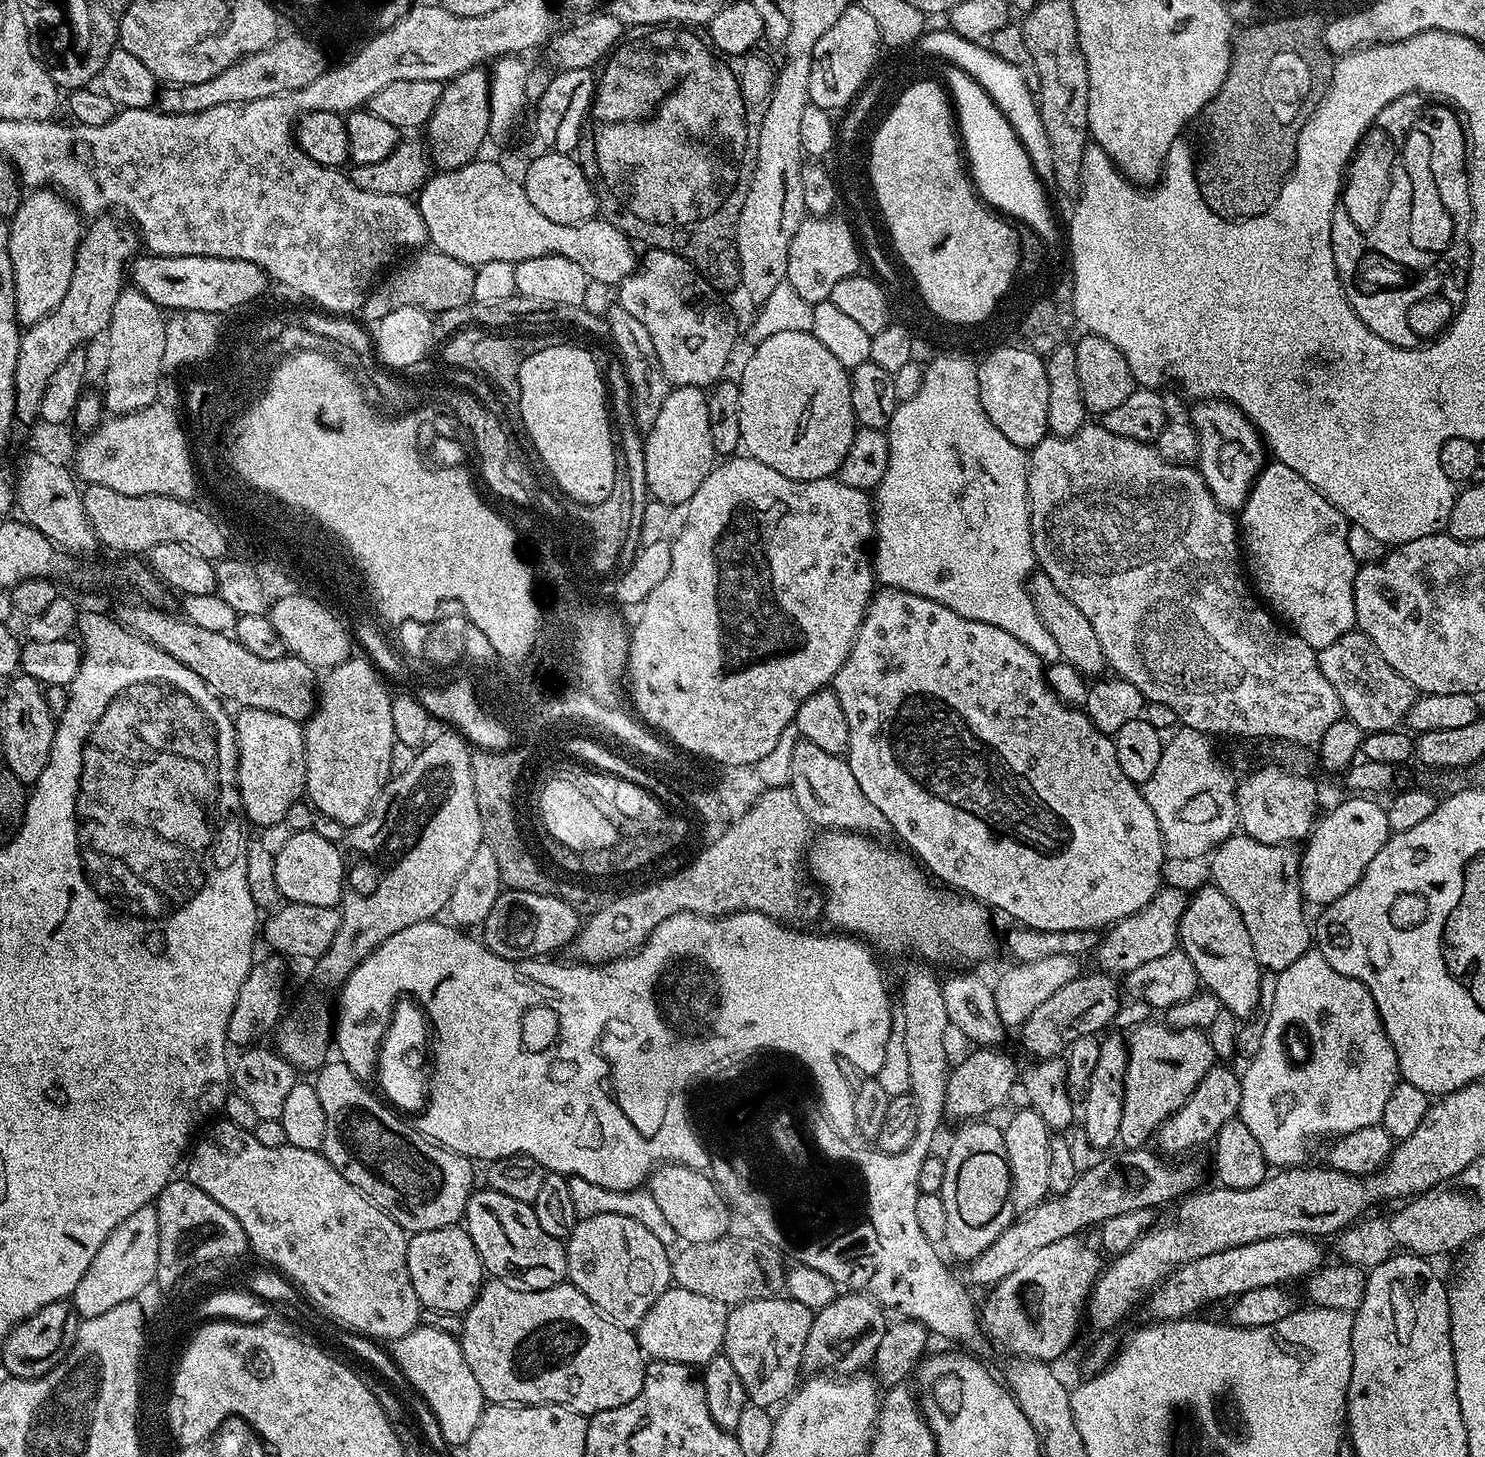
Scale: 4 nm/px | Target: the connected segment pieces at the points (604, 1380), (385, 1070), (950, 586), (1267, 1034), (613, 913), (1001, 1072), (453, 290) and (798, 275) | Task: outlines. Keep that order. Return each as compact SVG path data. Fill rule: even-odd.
M492 1278L481 1288L479 1294L476 1295L476 1301L470 1305L467 1312L463 1313L462 1319L464 1329L458 1338L460 1349L466 1358L466 1363L470 1365L471 1372L474 1373L474 1379L478 1381L478 1386L482 1386L482 1394L488 1404L510 1404L513 1406L561 1404L590 1418L596 1412L614 1410L614 1406L626 1406L626 1402L630 1402L630 1398L636 1397L638 1390L642 1390L646 1357L641 1352L640 1343L637 1342L635 1335L629 1329L618 1326L613 1320L603 1316L594 1306L594 1302L590 1302L590 1298L586 1298L586 1294L582 1294L582 1290L578 1290L570 1283L565 1282L541 1292L529 1292L516 1287L515 1284L508 1283L506 1280Z
M401 997L389 1015L388 1032L380 1045L376 1070L385 1099L399 1111L423 1111L427 1107L428 1093L432 1088L432 1074L428 1072L430 1056L430 1026L423 1009L409 997Z
M954 358L936 361L924 381L923 392L897 403L896 412L890 418L886 431L890 446L890 462L886 466L886 479L874 489L874 515L876 517L874 571L877 581L885 588L897 588L906 590L910 594L918 594L922 598L930 598L954 610L954 614L962 614L962 618L967 620L998 626L998 630L1006 630L1006 634L1014 634L1014 638L1018 638L1022 646L1030 646L1030 650L1034 650L1034 654L1038 654L1038 658L1042 661L1059 660L1058 646L1050 630L1046 630L1042 618L1038 618L1038 612L1034 610L1034 602L1028 593L1028 577L1037 567L1036 555L1032 549L1032 515L1028 509L1028 458L1025 449L1014 446L1014 442L1010 442L1010 438L1006 438L1006 434L1002 434L1002 430L998 430L998 426L990 422L980 401L974 364Z
M1304 952L1298 962L1290 962L1275 980L1272 1009L1260 1036L1260 1049L1240 1076L1238 1118L1248 1127L1250 1134L1258 1138L1258 1146L1262 1146L1269 1165L1300 1166L1307 1161L1304 1159L1308 1156L1308 1136L1335 1138L1350 1130L1362 1130L1362 1126L1379 1124L1386 1098L1390 1098L1390 1090L1394 1090L1398 1083L1400 1067L1394 1046L1384 1033L1384 1023L1374 1006L1374 998L1370 998L1370 990L1366 990L1362 982L1338 974L1320 952ZM1284 1020L1304 1020L1304 1024L1312 1028L1312 1036L1316 1036L1316 1056L1312 1056L1312 1064L1304 1064L1304 1072L1295 1072L1294 1068L1284 1064L1284 1052L1280 1052L1280 1028L1284 1028Z
M791 788L787 792L776 791L760 799L759 807L751 812L743 823L737 824L724 836L720 843L713 844L700 860L687 871L673 876L662 884L649 888L640 895L630 896L618 904L607 908L592 920L592 925L580 936L580 943L570 948L567 959L581 964L607 964L628 956L648 940L652 933L666 918L692 908L699 916L732 916L736 912L761 912L772 920L789 926L812 926L822 912L817 889L802 863L802 857L810 847L814 836L813 825L808 823L806 814L796 808L798 798L794 798Z
M980 1046L972 1052L960 1065L953 1067L948 1074L946 1082L946 1100L944 1102L944 1114L949 1121L960 1120L956 1122L972 1122L977 1118L984 1118L987 1112L992 1112L995 1108L1000 1108L1008 1100L1008 1091L1018 1084L1018 1068L1016 1064L1004 1052L999 1052L996 1046Z
M420 250L413 256L416 257L402 266L393 267L368 293L360 311L361 319L363 317L370 324L377 324L391 311L405 306L414 306L426 313L435 314L442 310L458 310L458 306L473 303L476 273L473 265L458 262L458 258L450 258L450 254L435 250Z
M835 215L818 216L806 218L798 226L794 238L790 242L790 252L788 254L788 279L790 286L794 286L799 297L804 298L808 304L817 304L823 300L832 298L832 291L842 278L850 278L861 271L860 260L862 262L862 248L858 243L857 233L853 225L844 220L835 220Z

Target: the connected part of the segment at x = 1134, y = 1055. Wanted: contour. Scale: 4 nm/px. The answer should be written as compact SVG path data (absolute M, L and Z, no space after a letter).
M1163 1022L1139 1024L1131 1029L1127 1037L1128 1065L1124 1079L1124 1101L1122 1102L1122 1126L1119 1143L1125 1149L1145 1147L1157 1135L1164 1120L1173 1114L1190 1098L1208 1070L1217 1063L1218 1057L1208 1041L1208 1033L1203 1028L1170 1028Z

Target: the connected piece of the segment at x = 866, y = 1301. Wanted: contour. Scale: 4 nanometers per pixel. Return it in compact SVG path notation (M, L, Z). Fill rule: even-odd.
M860 1292L838 1294L812 1317L803 1367L812 1374L835 1374L840 1378L863 1373L867 1369L864 1367L875 1361L878 1342L882 1342L882 1334L888 1328L889 1321L884 1316L885 1309Z

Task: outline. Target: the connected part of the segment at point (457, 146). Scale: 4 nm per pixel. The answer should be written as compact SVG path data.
M477 66L458 74L441 87L438 106L434 106L434 112L426 125L426 147L431 163L437 169L460 168L477 159L479 152L476 151L483 146L484 140L489 139L490 84L489 73Z

